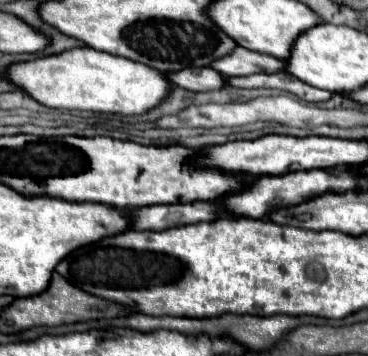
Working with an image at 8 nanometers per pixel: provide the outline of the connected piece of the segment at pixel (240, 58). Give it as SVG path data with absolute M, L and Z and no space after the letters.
M235 48L231 54L213 60L209 68L217 70L223 76L247 76L257 72L277 72L283 70L283 64L271 56L263 56L245 48Z

